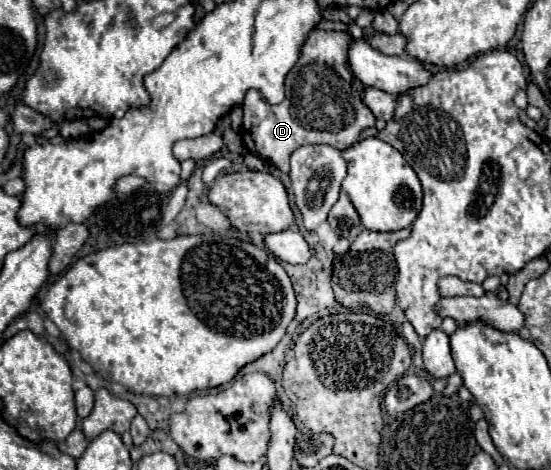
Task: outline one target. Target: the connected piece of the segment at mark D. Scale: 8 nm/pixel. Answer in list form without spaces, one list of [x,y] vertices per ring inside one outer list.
[[[314,30],[308,38],[308,42],[302,48],[300,60],[294,64],[294,68],[288,72],[288,84],[286,84],[286,98],[278,106],[264,104],[260,92],[248,90],[244,98],[244,124],[242,124],[242,140],[250,154],[258,154],[260,158],[268,160],[282,172],[290,172],[290,156],[296,148],[308,146],[308,144],[330,144],[334,148],[346,150],[350,148],[358,138],[360,132],[366,128],[376,126],[376,118],[370,112],[370,108],[362,100],[364,86],[356,76],[352,74],[348,66],[348,48],[352,44],[352,36],[346,32],[326,32],[326,30]]]

